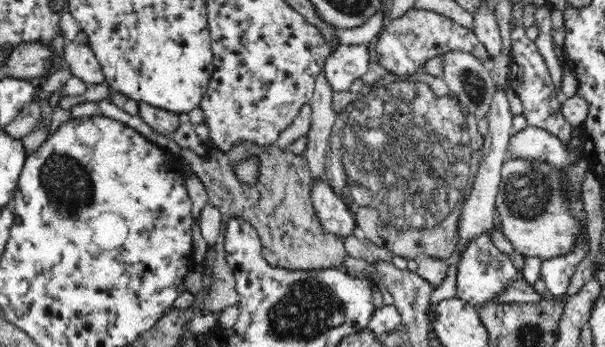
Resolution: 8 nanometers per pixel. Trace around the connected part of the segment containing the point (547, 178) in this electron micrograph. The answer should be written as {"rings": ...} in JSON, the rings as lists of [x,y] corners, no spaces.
{"rings":[[[522,157],[507,158],[502,165],[502,178],[496,197],[496,208],[501,219],[502,233],[513,243],[517,252],[527,257],[538,257],[543,261],[555,259],[572,252],[577,246],[585,246],[589,249],[589,237],[586,222],[576,217],[570,211],[570,189],[566,187],[566,177],[561,168],[549,165],[540,159],[523,159]]]}

